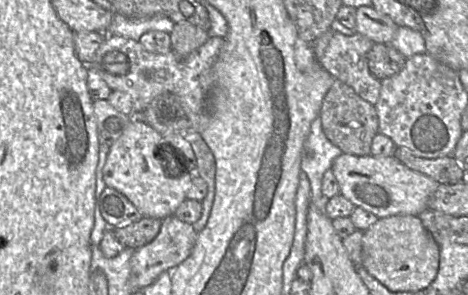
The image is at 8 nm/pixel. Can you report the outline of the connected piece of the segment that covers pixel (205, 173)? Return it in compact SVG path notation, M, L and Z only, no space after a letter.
M187 131L183 132L184 138L190 143L193 152L196 158L196 171L195 174L200 176L208 186L208 192L204 200L202 201L202 215L200 219L193 224L194 229L197 233L204 229L206 226L208 219L210 217L210 213L212 210L214 198L215 198L215 190L216 190L216 164L215 158L203 140L200 133L196 131Z

